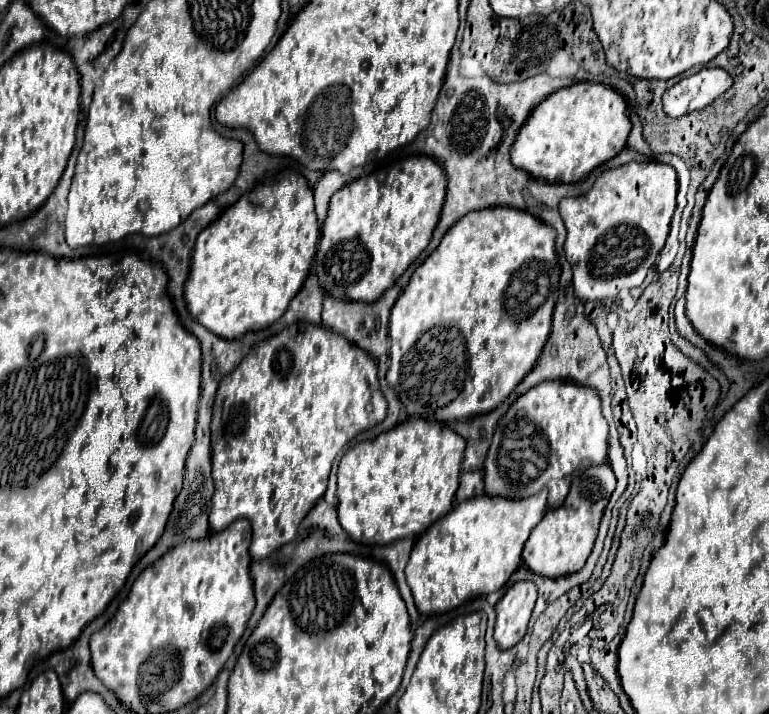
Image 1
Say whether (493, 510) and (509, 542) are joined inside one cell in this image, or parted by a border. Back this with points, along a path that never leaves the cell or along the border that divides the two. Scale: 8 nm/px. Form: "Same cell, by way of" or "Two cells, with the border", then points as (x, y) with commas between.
Same cell, by way of (502, 526)

